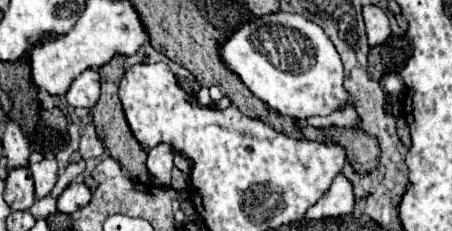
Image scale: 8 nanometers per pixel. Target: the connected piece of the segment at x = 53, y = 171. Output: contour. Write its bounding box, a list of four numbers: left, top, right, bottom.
[29,159,57,197]

